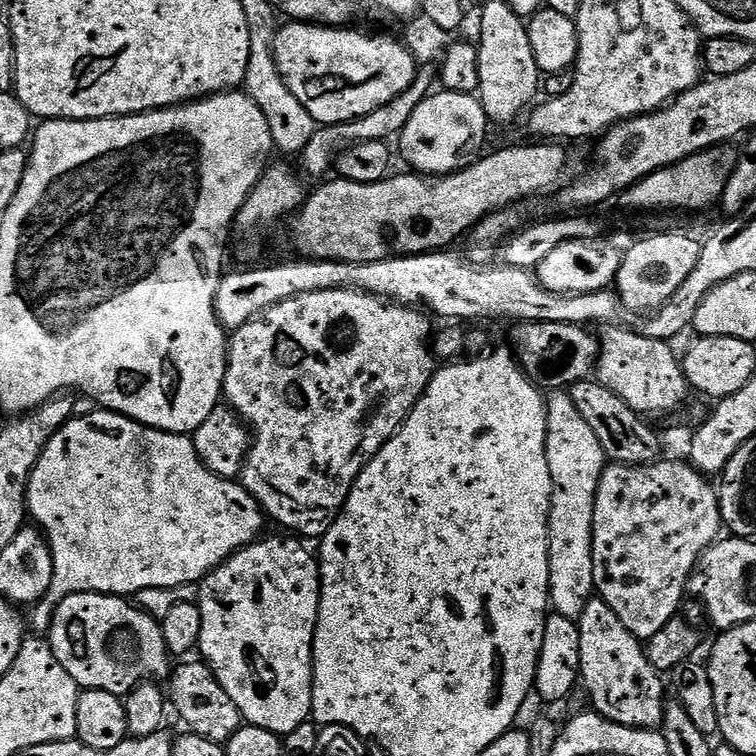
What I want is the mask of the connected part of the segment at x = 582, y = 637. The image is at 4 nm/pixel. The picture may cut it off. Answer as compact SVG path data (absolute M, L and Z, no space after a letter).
M599 598L588 601L577 620L579 626L579 660L582 686L586 688L588 696L592 702L591 707L599 712L610 722L621 724L627 728L646 728L656 730L664 723L664 705L666 695L666 684L662 681L661 673L656 671L646 655L645 645L637 636L626 638L622 621L618 619L618 614L606 606L606 602Z

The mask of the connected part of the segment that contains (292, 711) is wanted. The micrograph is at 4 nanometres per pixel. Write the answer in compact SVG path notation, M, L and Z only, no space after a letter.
M272 536L269 540L261 538L255 544L241 548L240 551L234 553L231 558L225 560L223 564L219 564L216 569L204 577L199 585L200 599L198 601L202 614L202 634L198 652L199 655L204 655L201 656L203 663L207 664L210 671L216 675L222 690L226 690L226 694L230 694L230 702L234 702L234 706L238 706L241 717L247 723L258 726L262 730L270 730L275 736L281 738L287 738L294 730L298 730L298 726L309 723L312 714L312 643L320 609L320 566L317 557L314 555L313 549L311 552L310 549L303 548L296 541L299 539L288 539L292 540L283 540L280 536Z

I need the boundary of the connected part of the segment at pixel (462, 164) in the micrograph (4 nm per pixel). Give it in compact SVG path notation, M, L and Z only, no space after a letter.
M436 90L425 97L424 101L410 115L410 120L406 122L405 128L399 132L400 152L404 155L405 162L412 167L409 169L413 173L423 174L428 178L443 178L451 172L459 172L460 169L467 168L485 151L485 149L483 150L484 139L488 136L488 128L490 129L488 115L475 95L467 96L457 92Z

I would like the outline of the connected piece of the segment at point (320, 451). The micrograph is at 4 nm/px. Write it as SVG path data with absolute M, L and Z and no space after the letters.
M335 288L334 290L318 290L314 294L298 294L298 298L290 298L286 302L282 302L278 306L266 310L256 320L246 322L246 326L237 328L231 333L228 341L228 365L226 366L226 378L224 379L224 391L222 396L226 401L227 407L231 408L232 411L244 421L250 433L248 456L244 459L244 468L240 471L238 480L239 483L243 484L244 489L259 502L261 508L264 510L265 517L267 517L271 523L273 520L274 523L281 524L284 528L289 528L289 530L292 531L289 533L300 534L296 532L305 532L308 536L316 536L315 538L323 537L324 533L327 532L333 520L336 519L340 509L343 508L344 499L350 494L350 490L354 486L354 482L358 478L360 471L378 455L382 450L382 446L386 446L386 442L390 442L390 438L395 436L398 429L403 426L404 419L411 414L417 402L424 397L426 386L431 382L433 376L435 376L438 371L438 360L429 344L429 341L431 341L434 336L434 327L432 328L431 322L433 323L423 311L407 307L403 304L393 304L380 299L379 296L371 296L368 292L360 292L356 288Z

